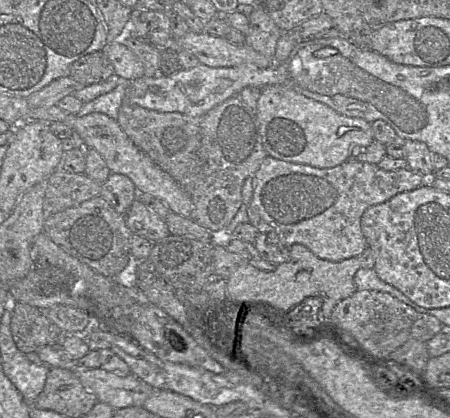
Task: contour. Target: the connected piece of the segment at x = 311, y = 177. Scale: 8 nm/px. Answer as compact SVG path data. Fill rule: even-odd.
M271 156L264 158L253 178L253 196L247 207L249 223L261 233L275 233L286 247L302 244L317 257L332 262L358 257L367 248L361 217L369 207L427 181L407 167L386 171L376 164L348 159L332 168L317 168Z

